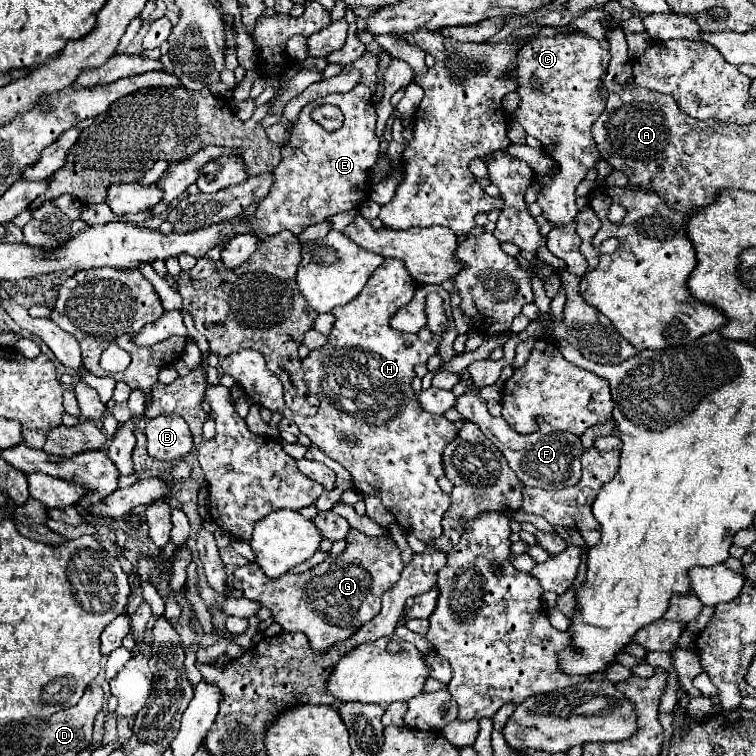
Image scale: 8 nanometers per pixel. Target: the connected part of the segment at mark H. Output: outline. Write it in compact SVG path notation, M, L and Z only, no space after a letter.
M383 260L383 264L373 272L361 294L345 306L333 308L335 324L327 336L327 342L311 350L307 358L303 358L305 384L309 392L319 396L319 412L313 418L303 418L293 414L284 406L284 391L280 380L265 366L263 354L257 350L241 350L223 358L221 368L225 374L233 376L239 386L243 386L245 394L259 406L267 406L272 412L279 412L285 418L291 418L299 430L311 438L315 446L319 446L329 458L337 460L351 476L353 486L363 496L377 496L383 506L397 518L397 522L409 532L415 534L421 542L437 540L441 536L441 516L451 504L449 494L445 494L437 480L443 476L441 456L445 446L457 436L455 424L445 420L445 416L433 416L421 410L417 396L411 388L411 380L415 378L413 368L417 364L427 362L431 354L437 352L435 344L423 344L417 334L405 334L393 330L389 326L391 316L397 314L399 308L413 300L413 278L405 270L405 264L399 260Z

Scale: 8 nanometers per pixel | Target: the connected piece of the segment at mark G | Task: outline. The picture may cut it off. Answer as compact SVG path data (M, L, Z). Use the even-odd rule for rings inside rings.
M351 528L345 540L345 550L333 562L321 562L303 574L283 574L275 580L267 578L257 564L247 564L233 572L233 586L243 590L249 600L267 606L283 630L301 630L315 650L327 650L379 614L381 596L403 570L401 552L391 534L365 536Z

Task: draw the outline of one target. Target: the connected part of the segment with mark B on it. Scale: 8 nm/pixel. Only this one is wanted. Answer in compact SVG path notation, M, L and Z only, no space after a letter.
M161 414L147 422L147 452L159 460L179 460L193 448L189 426L181 416Z

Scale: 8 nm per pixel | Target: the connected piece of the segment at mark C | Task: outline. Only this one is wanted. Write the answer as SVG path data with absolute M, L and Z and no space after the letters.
M587 32L533 38L517 52L517 66L511 76L517 80L517 94L521 96L521 102L515 110L515 120L529 136L535 136L543 144L543 150L559 166L559 174L553 176L553 182L543 188L537 198L543 216L555 226L575 220L575 186L599 160L599 152L591 138L591 124L607 104L599 86L609 60L609 40L597 40Z

